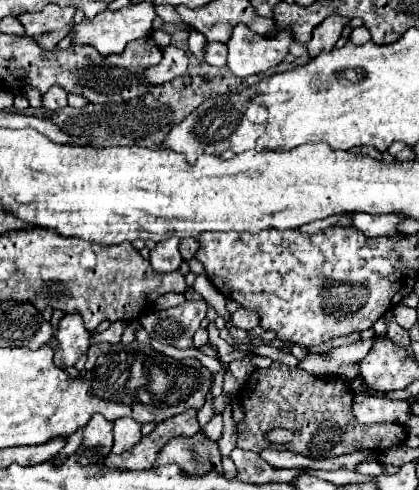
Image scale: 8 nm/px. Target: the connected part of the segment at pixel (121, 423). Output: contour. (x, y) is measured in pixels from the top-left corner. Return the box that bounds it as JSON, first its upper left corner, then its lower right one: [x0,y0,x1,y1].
[112,418,142,452]

